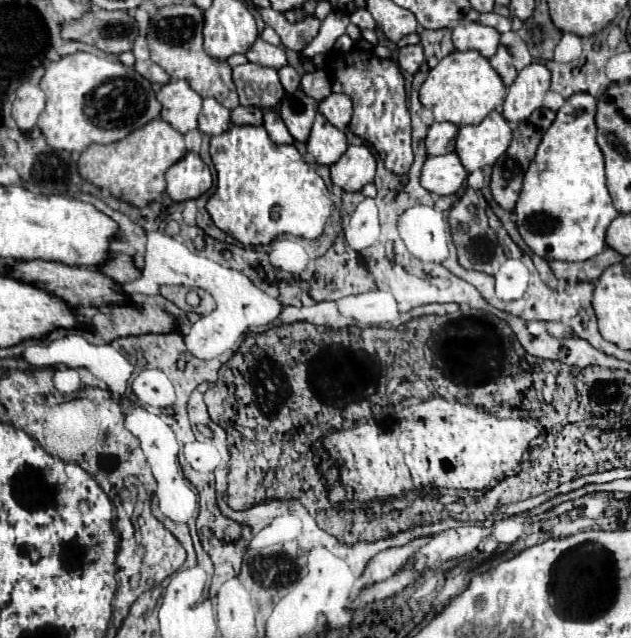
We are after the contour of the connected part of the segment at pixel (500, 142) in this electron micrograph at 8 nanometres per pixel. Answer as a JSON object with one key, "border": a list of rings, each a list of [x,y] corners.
{"border":[[[493,110],[477,126],[461,126],[455,142],[455,152],[467,172],[483,166],[493,166],[495,160],[509,148],[511,128],[501,112]]]}

